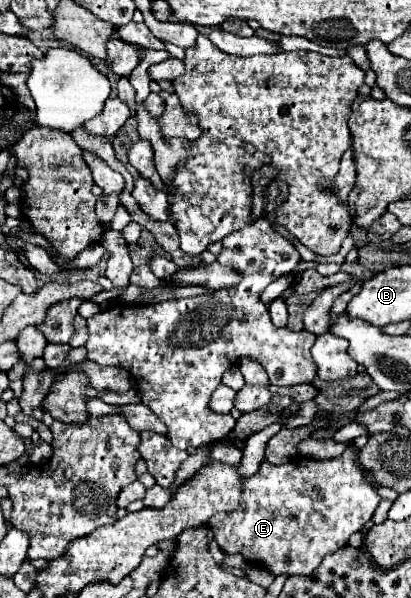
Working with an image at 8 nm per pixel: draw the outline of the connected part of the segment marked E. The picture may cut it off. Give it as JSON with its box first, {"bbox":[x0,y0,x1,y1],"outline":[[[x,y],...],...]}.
{"bbox":[209,447,381,575],"outline":[[[351,447],[345,449],[343,455],[339,455],[339,457],[335,457],[335,459],[327,459],[327,461],[317,461],[317,459],[291,459],[291,461],[287,461],[287,463],[283,463],[283,465],[271,465],[271,463],[265,461],[265,463],[261,465],[261,469],[259,469],[257,475],[253,475],[253,477],[249,477],[249,479],[243,481],[241,489],[243,489],[243,497],[241,497],[239,509],[235,509],[235,511],[231,511],[231,513],[217,513],[217,515],[213,515],[211,521],[209,521],[209,527],[215,531],[217,543],[219,543],[219,547],[223,549],[223,553],[227,553],[227,555],[241,553],[245,561],[249,561],[249,563],[253,563],[253,561],[255,561],[255,563],[261,563],[261,565],[265,565],[265,569],[269,569],[273,575],[311,575],[311,573],[319,567],[319,563],[323,561],[325,555],[335,553],[335,549],[339,549],[339,547],[345,547],[349,535],[355,533],[355,531],[361,531],[361,529],[365,527],[365,523],[371,519],[373,511],[377,509],[377,505],[379,505],[379,501],[381,501],[381,497],[377,495],[375,485],[367,479],[367,473],[357,465],[357,451],[351,449]]]}

